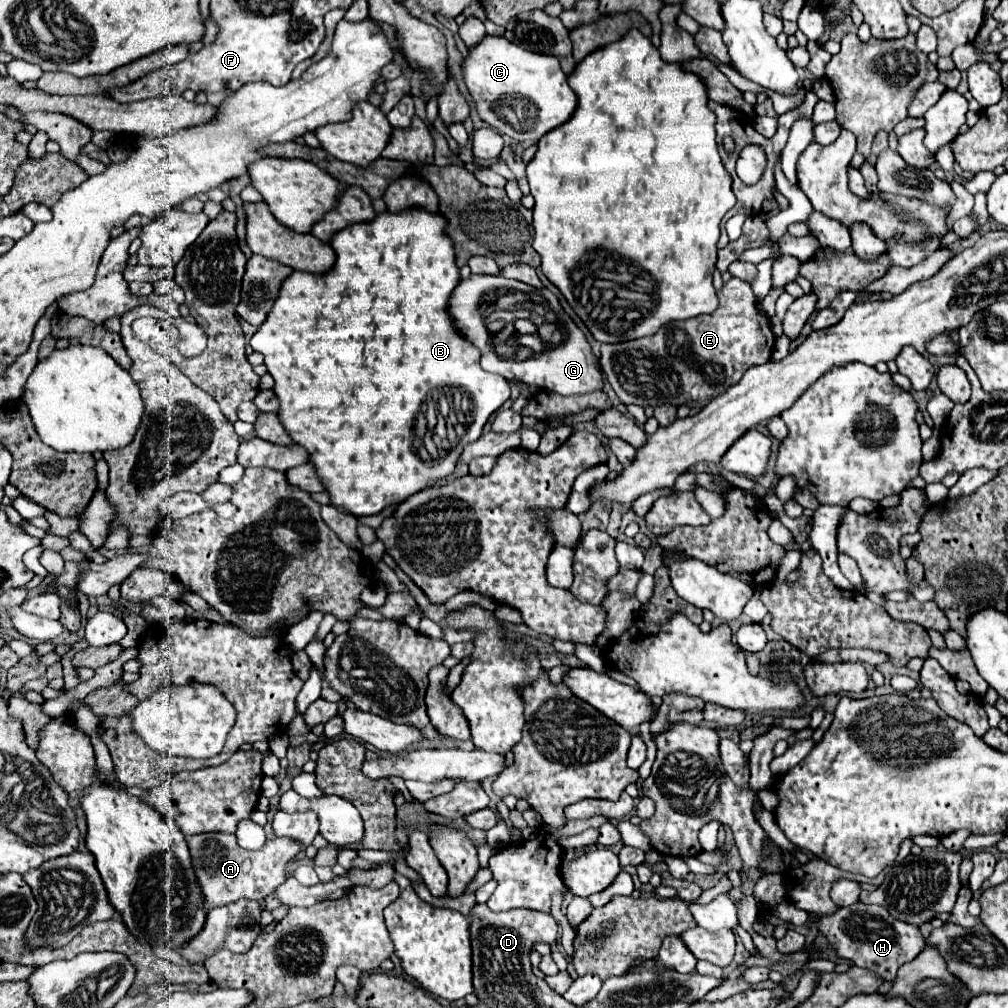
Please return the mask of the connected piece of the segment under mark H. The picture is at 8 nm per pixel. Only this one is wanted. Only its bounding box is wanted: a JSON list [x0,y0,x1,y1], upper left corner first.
[817,901,925,981]

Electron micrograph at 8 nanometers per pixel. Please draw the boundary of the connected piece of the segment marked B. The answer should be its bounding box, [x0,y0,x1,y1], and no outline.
[249,209,511,515]

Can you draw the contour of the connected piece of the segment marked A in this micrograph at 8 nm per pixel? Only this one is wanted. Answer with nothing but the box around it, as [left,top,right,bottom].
[185,833,301,909]

